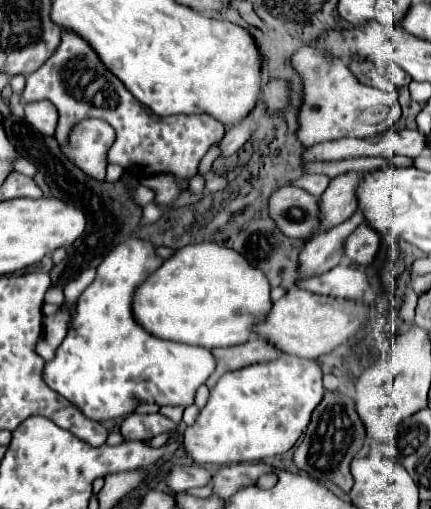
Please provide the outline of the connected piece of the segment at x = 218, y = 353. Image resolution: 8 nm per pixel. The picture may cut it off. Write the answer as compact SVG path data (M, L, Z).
M250 337L250 341L234 345L234 347L212 349L212 355L216 359L216 369L210 375L210 379L206 381L206 385L210 389L228 371L236 371L240 367L248 367L252 363L262 363L262 361L270 361L270 359L278 357L276 349L272 349L272 345L268 345L268 341L260 341L258 337Z

